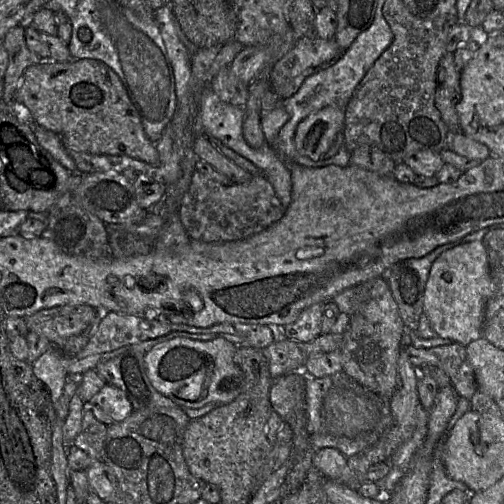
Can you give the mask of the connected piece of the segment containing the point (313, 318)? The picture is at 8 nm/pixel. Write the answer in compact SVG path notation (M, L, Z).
M316 303L304 309L291 324L282 327L283 335L300 342L310 342L321 334L321 315L324 303Z

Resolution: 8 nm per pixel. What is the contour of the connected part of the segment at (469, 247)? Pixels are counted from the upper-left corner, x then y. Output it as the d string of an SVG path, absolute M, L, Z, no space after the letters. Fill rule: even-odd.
M463 243L443 252L433 262L424 288L423 313L440 338L465 347L483 337L486 304L494 294L495 285L483 243Z

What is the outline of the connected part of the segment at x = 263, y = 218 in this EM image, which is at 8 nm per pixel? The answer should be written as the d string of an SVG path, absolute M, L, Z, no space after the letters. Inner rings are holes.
M195 169L191 186L180 206L180 219L191 239L234 241L247 238L277 222L286 208L263 174L252 175L241 183L221 184Z

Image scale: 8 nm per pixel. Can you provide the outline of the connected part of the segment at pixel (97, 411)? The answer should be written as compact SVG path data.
M106 383L86 405L92 410L94 416L106 426L123 421L133 411L126 394L109 383Z

